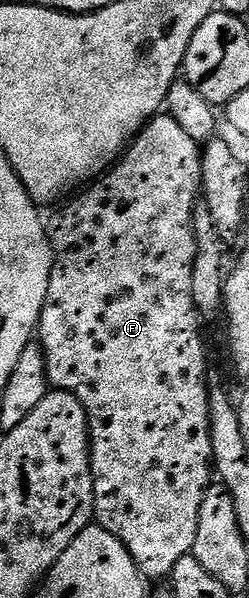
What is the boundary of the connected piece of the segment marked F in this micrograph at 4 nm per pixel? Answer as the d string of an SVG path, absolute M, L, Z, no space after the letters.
M158 113L146 123L145 128L137 134L137 138L129 144L124 154L106 174L100 176L92 185L86 186L76 198L69 201L74 203L66 202L58 206L54 210L58 211L47 219L47 234L53 250L53 268L51 281L47 285L47 301L43 301L43 313L40 323L37 324L36 334L45 354L49 385L50 388L69 391L75 397L79 397L89 418L89 460L93 474L93 517L96 526L107 529L107 533L123 541L127 553L131 553L142 576L149 581L168 580L173 574L175 565L179 565L183 557L193 554L195 533L199 533L199 509L215 475L209 432L205 343L201 340L202 320L191 297L191 269L195 261L192 215L200 194L201 147L195 141L191 141L189 134L167 113Z

